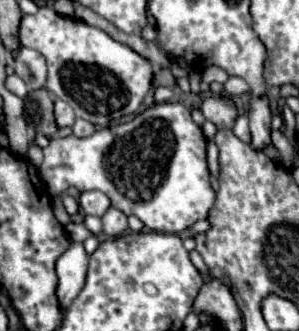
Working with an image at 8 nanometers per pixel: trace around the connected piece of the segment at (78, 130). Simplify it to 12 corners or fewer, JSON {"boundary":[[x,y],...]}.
{"boundary":[[75,120],[75,136],[91,136],[95,126],[87,120]]}

